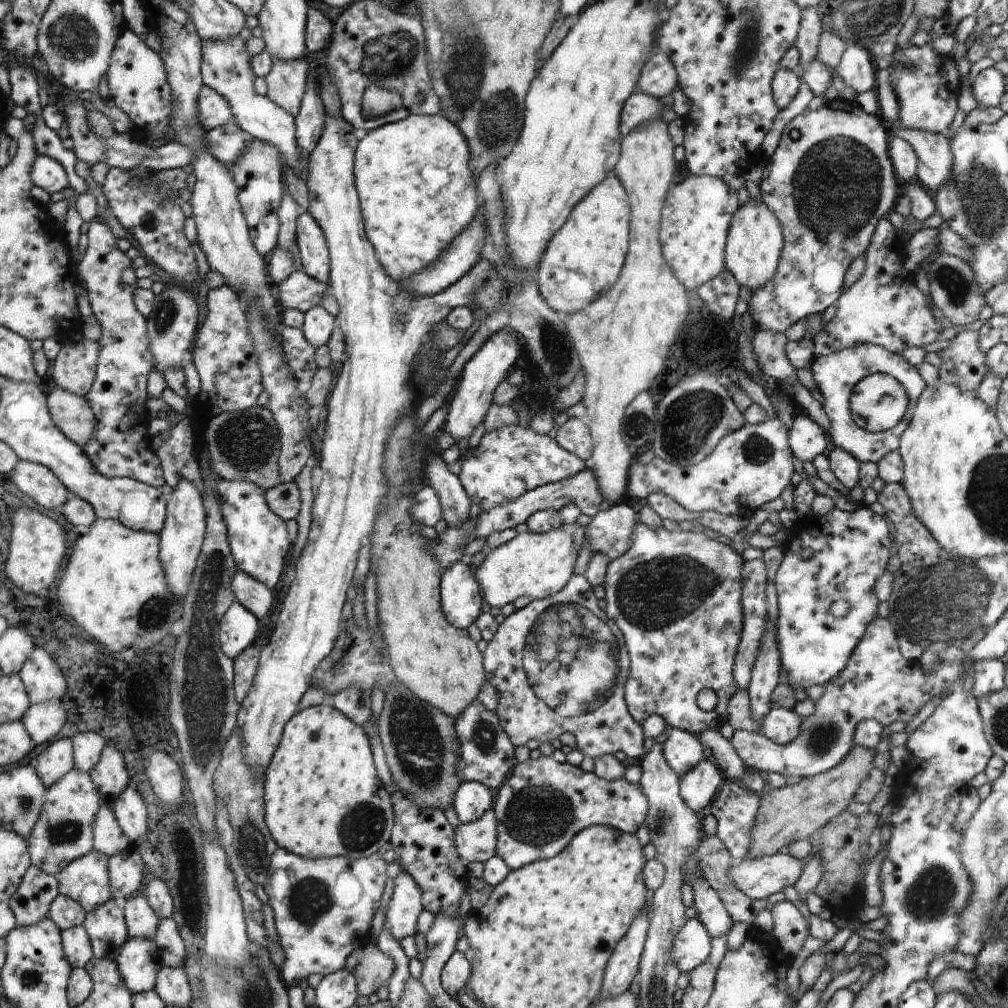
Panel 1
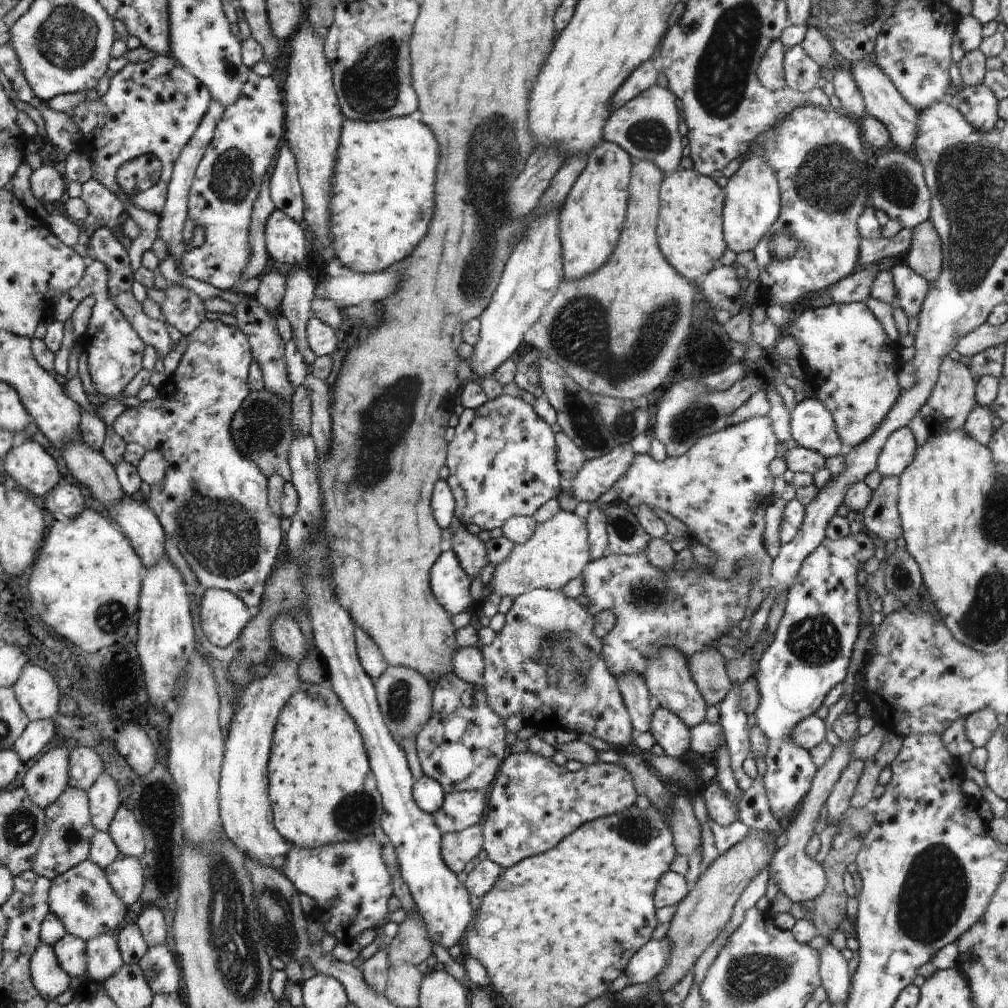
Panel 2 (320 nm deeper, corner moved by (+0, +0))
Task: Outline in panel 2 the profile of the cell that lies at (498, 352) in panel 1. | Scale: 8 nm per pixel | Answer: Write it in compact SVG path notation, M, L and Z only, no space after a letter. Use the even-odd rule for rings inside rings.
M558 210L546 211L529 224L523 239L515 246L506 263L498 290L491 296L491 304L480 316L479 339L468 360L476 379L496 372L500 365L518 350L524 332L536 324L543 311L562 286L562 251L559 236Z

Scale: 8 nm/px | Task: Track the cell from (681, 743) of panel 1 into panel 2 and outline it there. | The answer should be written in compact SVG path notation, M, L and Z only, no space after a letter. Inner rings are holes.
M662 705L651 709L650 732L668 757L680 759L688 754L690 729L676 713Z

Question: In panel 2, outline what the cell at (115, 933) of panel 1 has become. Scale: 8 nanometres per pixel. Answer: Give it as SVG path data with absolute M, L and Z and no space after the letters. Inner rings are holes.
M106 933L86 943L88 959L86 976L102 984L116 974L125 963L118 950L116 937Z

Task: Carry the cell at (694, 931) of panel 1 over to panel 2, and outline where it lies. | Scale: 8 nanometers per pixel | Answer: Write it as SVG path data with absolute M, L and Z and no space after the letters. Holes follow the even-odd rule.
M667 936L662 940L652 940L639 948L629 958L623 974L628 976L630 984L652 982L656 975L666 966L671 951L671 942Z

